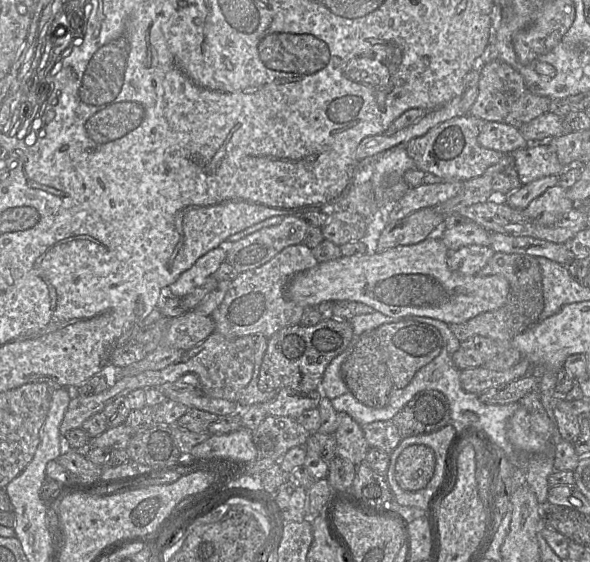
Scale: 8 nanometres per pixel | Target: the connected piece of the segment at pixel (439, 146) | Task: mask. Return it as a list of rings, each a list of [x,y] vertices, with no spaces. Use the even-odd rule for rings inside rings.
[[[470,113],[451,118],[424,135],[411,139],[406,145],[407,154],[414,161],[415,168],[432,173],[442,181],[466,181],[478,177],[504,155],[478,143],[478,135],[485,122]]]

